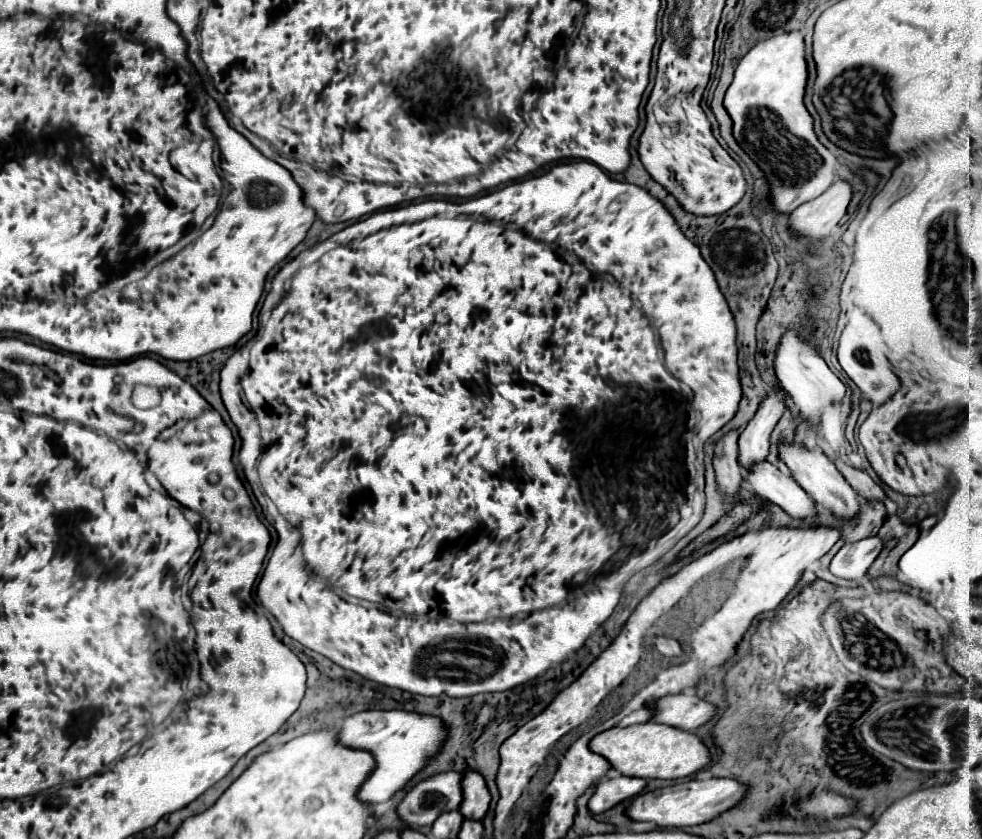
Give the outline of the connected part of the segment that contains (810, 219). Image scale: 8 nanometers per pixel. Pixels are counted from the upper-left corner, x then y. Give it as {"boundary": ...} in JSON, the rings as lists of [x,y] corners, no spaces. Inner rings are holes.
{"boundary":[[[836,179],[820,197],[800,205],[790,215],[790,229],[798,235],[822,239],[828,237],[838,221],[846,215],[846,207],[852,199],[852,185],[844,179]]]}

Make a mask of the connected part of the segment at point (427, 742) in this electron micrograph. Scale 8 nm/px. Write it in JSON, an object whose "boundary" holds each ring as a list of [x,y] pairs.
{"boundary":[[[400,709],[360,711],[356,715],[346,717],[346,721],[340,727],[340,743],[348,747],[368,749],[376,757],[374,773],[370,775],[370,779],[366,779],[366,783],[358,791],[358,797],[372,805],[390,801],[396,791],[404,789],[404,785],[428,765],[428,759],[436,755],[440,739],[444,739],[444,727],[440,727],[440,719]]]}

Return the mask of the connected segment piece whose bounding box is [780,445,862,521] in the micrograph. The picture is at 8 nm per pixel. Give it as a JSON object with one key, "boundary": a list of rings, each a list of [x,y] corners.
{"boundary":[[[782,445],[780,447],[780,459],[788,465],[788,469],[794,473],[798,485],[814,499],[814,503],[828,507],[836,519],[850,521],[860,513],[862,503],[860,503],[858,493],[848,485],[848,481],[842,477],[842,473],[834,467],[834,463],[824,453],[812,453],[804,447]]]}

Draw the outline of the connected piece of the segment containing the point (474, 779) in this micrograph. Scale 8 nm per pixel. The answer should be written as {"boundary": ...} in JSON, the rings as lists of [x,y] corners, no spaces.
{"boundary":[[[476,771],[464,773],[464,801],[460,805],[460,813],[464,819],[478,819],[482,821],[490,807],[490,793],[488,787]]]}

